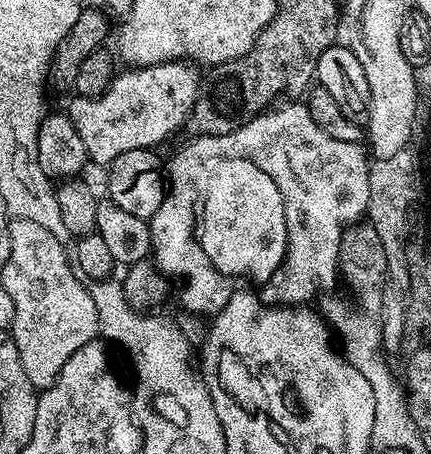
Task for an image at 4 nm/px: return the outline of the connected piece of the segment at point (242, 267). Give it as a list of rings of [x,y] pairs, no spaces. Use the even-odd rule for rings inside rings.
[[[280,102],[275,106],[246,122],[240,129],[228,134],[217,136],[199,136],[189,139],[185,148],[176,152],[176,157],[166,164],[166,188],[162,206],[153,214],[150,221],[152,240],[150,256],[155,267],[165,277],[181,276],[184,279],[184,289],[180,292],[180,300],[188,312],[208,312],[215,314],[222,307],[220,284],[216,280],[208,280],[208,260],[216,272],[224,276],[249,276],[258,289],[258,295],[268,306],[304,306],[316,296],[319,288],[332,288],[338,282],[338,263],[340,240],[349,226],[355,225],[367,213],[367,204],[370,202],[370,156],[360,144],[354,142],[338,142],[338,138],[330,138],[314,118],[310,118],[310,110],[304,102]]]

